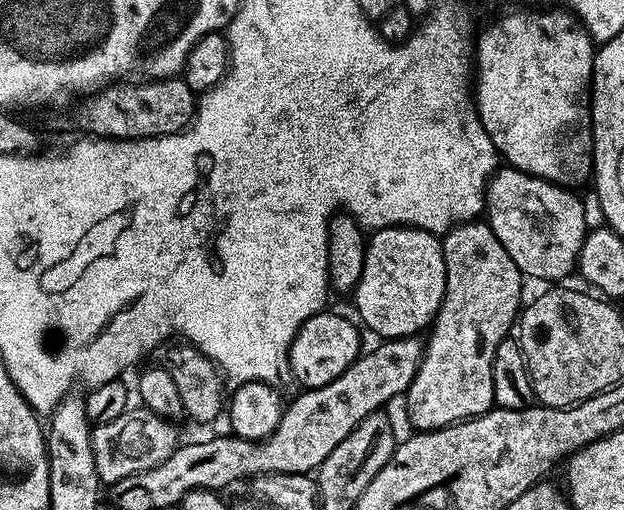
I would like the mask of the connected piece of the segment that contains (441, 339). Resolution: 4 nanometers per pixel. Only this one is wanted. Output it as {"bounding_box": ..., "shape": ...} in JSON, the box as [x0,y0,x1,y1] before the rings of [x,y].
{"bounding_box":[405,220,525,431],"shape":[[[486,220],[464,221],[448,229],[442,234],[441,244],[447,272],[445,295],[430,326],[431,338],[426,338],[423,361],[417,367],[417,375],[405,394],[407,417],[419,431],[443,429],[457,421],[469,421],[472,417],[489,412],[495,405],[493,355],[499,344],[508,340],[510,333],[507,332],[510,329],[512,332],[516,324],[521,312],[519,300],[523,297],[525,282],[524,274],[520,273],[517,263],[513,263],[509,251],[501,247],[501,239],[497,239]]]}

